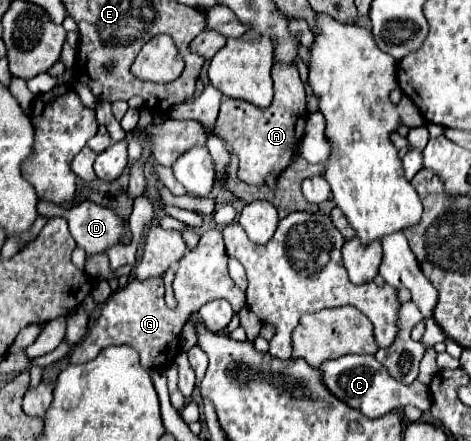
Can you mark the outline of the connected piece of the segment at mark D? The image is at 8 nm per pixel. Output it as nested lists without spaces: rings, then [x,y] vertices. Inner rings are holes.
[[[38,201],[36,207],[38,215],[42,217],[62,215],[70,225],[72,237],[76,239],[78,247],[86,251],[86,255],[96,255],[110,249],[120,241],[124,231],[122,219],[112,209],[90,201],[74,205],[72,209],[62,209],[46,201]]]

